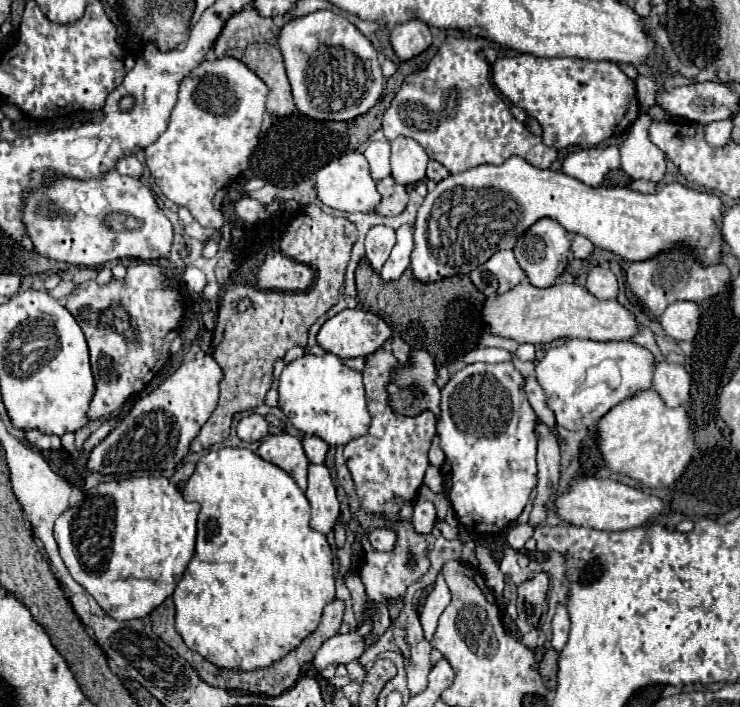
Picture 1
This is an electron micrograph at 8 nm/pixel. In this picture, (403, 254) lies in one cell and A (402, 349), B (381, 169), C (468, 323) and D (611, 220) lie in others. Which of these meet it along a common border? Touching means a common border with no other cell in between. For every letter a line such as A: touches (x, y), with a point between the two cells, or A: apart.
A: apart
B: apart
C: touches (392, 280)
D: touches (414, 246)

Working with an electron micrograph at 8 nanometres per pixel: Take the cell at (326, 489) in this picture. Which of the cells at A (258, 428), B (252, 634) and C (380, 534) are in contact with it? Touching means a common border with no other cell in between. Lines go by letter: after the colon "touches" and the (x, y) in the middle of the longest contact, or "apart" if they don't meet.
A: apart
B: touches (310, 516)
C: apart

